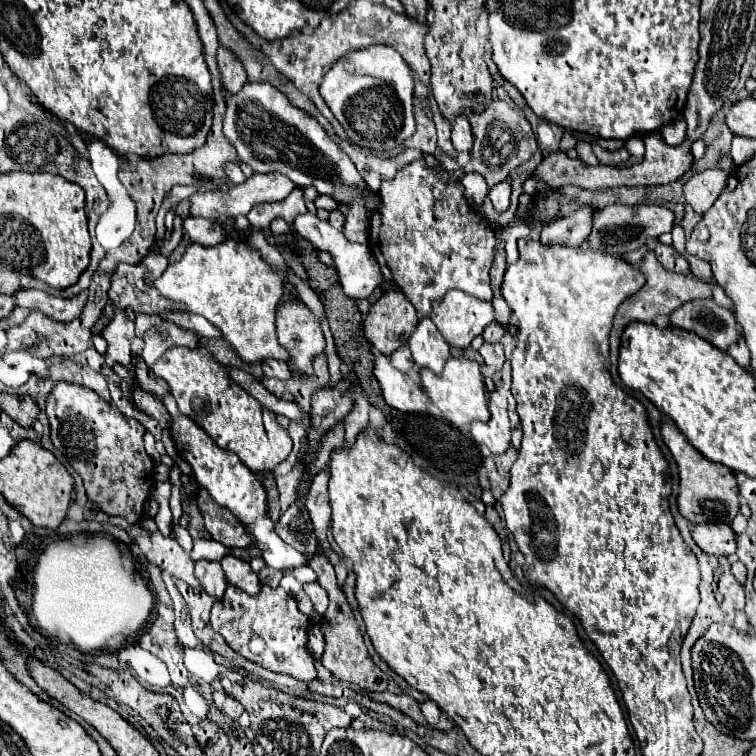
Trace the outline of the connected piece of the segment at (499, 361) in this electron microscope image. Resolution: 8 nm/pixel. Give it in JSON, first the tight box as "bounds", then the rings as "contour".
{"bounds":[479,342,505,368],"contour":[[[497,342],[497,344],[483,344],[481,348],[479,348],[479,354],[483,356],[483,360],[485,360],[485,364],[487,366],[493,366],[493,368],[501,368],[503,366],[503,362],[505,362],[505,356],[503,356],[503,346]]]}

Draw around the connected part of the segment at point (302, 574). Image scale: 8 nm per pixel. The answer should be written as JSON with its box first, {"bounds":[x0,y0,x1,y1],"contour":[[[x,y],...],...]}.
{"bounds":[285,566,317,584],"contour":[[[309,566],[295,568],[295,570],[287,570],[285,574],[293,574],[301,584],[305,584],[305,582],[317,582],[317,574]]]}

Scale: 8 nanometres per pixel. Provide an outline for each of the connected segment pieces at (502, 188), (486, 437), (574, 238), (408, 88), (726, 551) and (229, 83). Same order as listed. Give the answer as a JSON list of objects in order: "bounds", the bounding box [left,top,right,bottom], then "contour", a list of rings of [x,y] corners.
[{"bounds":[489,178,511,212],"contour":[[[505,178],[503,182],[495,184],[489,190],[489,198],[497,212],[505,212],[509,208],[509,196],[511,196],[511,178]]]},{"bounds":[471,402,511,454],"contour":[[[489,402],[489,410],[491,410],[491,420],[473,422],[471,434],[479,444],[485,444],[493,454],[503,454],[511,444],[511,426],[507,410],[499,410],[493,402]]]},{"bounds":[541,206,595,246],"contour":[[[583,206],[583,208],[575,210],[573,214],[543,226],[541,242],[543,244],[559,242],[559,244],[567,244],[567,246],[581,246],[583,242],[587,242],[587,238],[591,234],[593,214],[595,214],[593,206]]]},{"bounds":[319,44,415,154],"contour":[[[371,44],[337,60],[323,76],[319,92],[357,146],[383,154],[399,148],[397,144],[415,132],[413,84],[411,70],[395,48]]]},{"bounds":[693,524,735,556],"contour":[[[697,524],[693,540],[707,554],[729,556],[735,552],[735,534],[727,524]]]},{"bounds":[217,46,247,94],"contour":[[[219,46],[217,62],[219,62],[219,70],[221,70],[223,90],[229,94],[237,94],[243,88],[243,84],[247,82],[247,74],[245,74],[241,60],[225,46]]]}]

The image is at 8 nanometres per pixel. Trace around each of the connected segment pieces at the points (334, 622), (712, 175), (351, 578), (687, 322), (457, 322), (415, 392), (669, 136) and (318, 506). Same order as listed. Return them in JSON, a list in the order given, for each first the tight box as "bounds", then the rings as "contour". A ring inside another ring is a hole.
[{"bounds":[309,552,389,692],"contour":[[[315,552],[311,556],[311,562],[309,566],[319,574],[319,584],[327,590],[329,594],[329,608],[327,612],[321,616],[321,630],[325,634],[325,654],[321,656],[321,662],[325,668],[331,670],[333,678],[335,680],[343,680],[343,682],[351,682],[351,684],[357,684],[361,690],[367,690],[367,692],[383,692],[387,690],[387,680],[389,676],[375,666],[375,662],[371,660],[369,652],[367,652],[367,646],[363,642],[363,636],[359,632],[359,626],[357,626],[357,620],[353,616],[353,610],[351,606],[347,604],[343,592],[337,588],[337,580],[335,580],[335,570],[333,570],[333,564],[327,560],[327,556],[323,552]]]},{"bounds":[683,168,729,214],"contour":[[[713,168],[713,170],[705,170],[705,172],[695,174],[683,186],[687,204],[691,204],[697,214],[707,212],[725,188],[727,178],[729,178],[729,174],[723,172],[721,168]]]},{"bounds":[343,572,357,608],"contour":[[[349,572],[349,576],[347,576],[347,582],[343,584],[343,592],[345,592],[349,604],[353,608],[357,608],[357,600],[355,600],[355,574],[353,572]]]},{"bounds":[671,300,739,350],"contour":[[[693,300],[685,302],[675,314],[671,314],[671,326],[681,330],[693,330],[697,336],[707,338],[719,350],[729,350],[731,344],[739,342],[737,322],[731,310],[719,308],[713,300]]]},{"bounds":[429,290,493,348],"contour":[[[449,290],[441,302],[431,304],[429,318],[455,348],[469,348],[471,340],[483,332],[493,318],[493,306],[461,290]]]},{"bounds":[373,352,427,412],"contour":[[[375,352],[373,374],[379,380],[385,402],[399,412],[423,412],[427,404],[427,394],[423,388],[411,380],[401,370],[393,368],[389,356]]]},{"bounds":[661,118,687,144],"contour":[[[679,118],[679,120],[663,126],[661,128],[661,136],[663,136],[663,140],[667,144],[679,144],[683,140],[683,136],[685,136],[685,128],[687,128],[685,118]]]},{"bounds":[305,468,331,534],"contour":[[[323,468],[311,482],[309,494],[305,498],[305,506],[311,514],[313,526],[317,534],[323,534],[329,526],[329,516],[331,516],[331,504],[329,504],[329,494],[327,494],[327,480],[329,480],[329,468]]]}]

